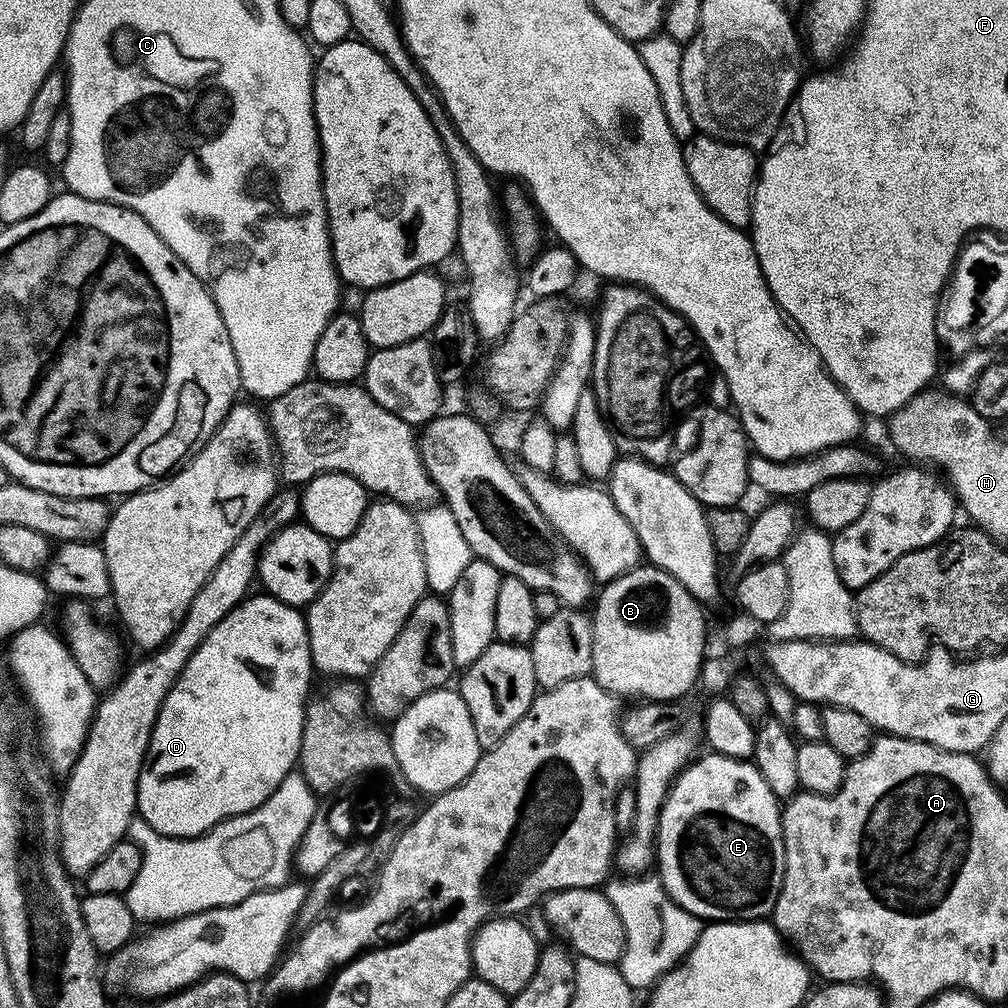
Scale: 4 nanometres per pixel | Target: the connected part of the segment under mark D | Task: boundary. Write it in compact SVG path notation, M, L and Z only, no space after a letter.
M267 594L249 595L210 634L206 634L206 642L198 646L198 650L186 662L178 682L166 694L166 702L162 702L162 710L156 719L156 725L152 731L152 737L148 743L148 753L144 756L144 768L140 771L138 786L136 787L136 806L138 814L159 836L174 836L177 838L191 838L203 836L205 832L232 816L241 816L266 802L274 790L297 767L300 759L300 743L304 733L304 713L309 703L308 687L312 684L314 669L312 655L310 654L310 642L308 641L308 621L302 615L301 609L291 608L289 604L283 604Z

